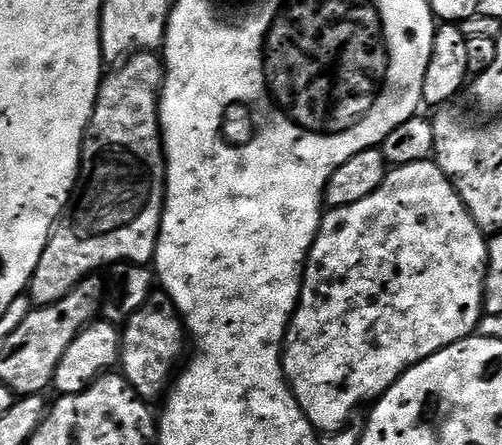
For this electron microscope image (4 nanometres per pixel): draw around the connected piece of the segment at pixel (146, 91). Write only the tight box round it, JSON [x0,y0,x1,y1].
[29,50,167,307]

